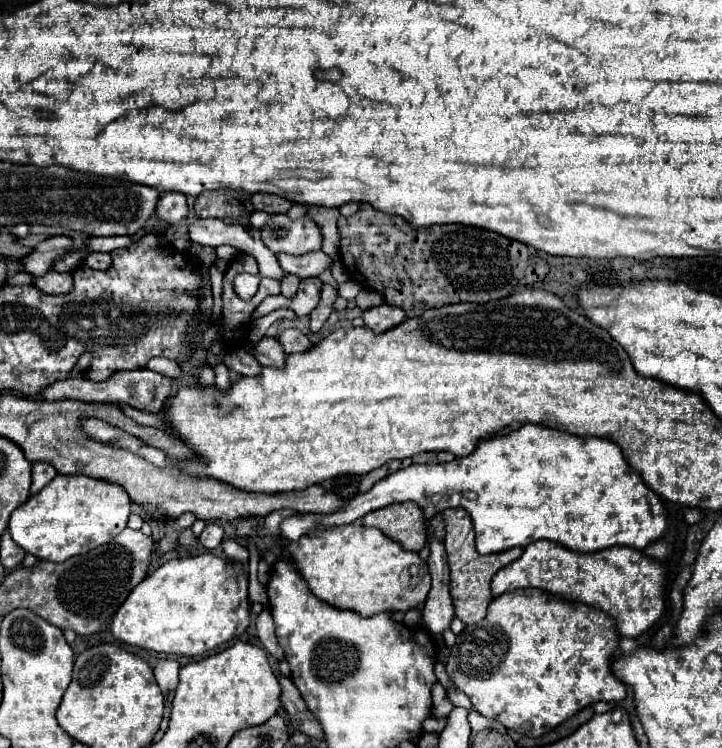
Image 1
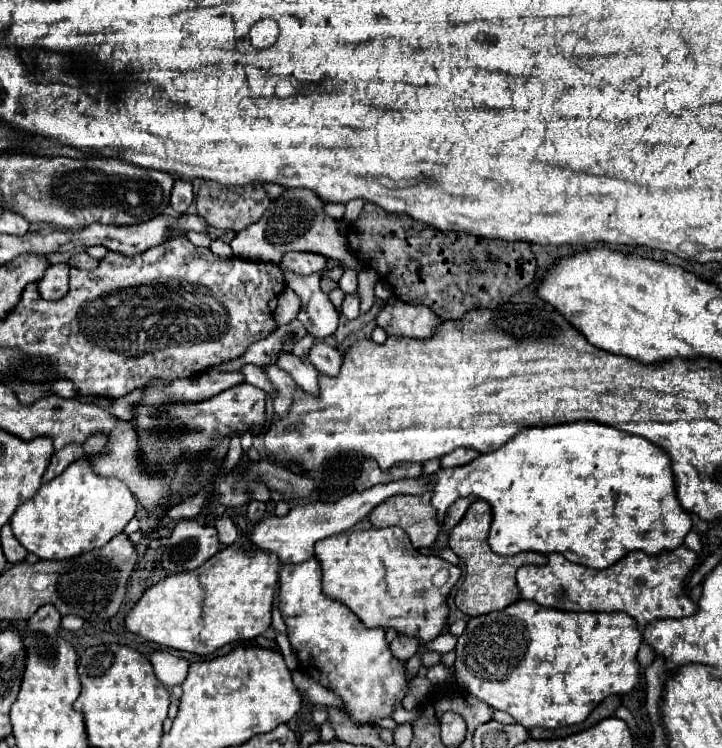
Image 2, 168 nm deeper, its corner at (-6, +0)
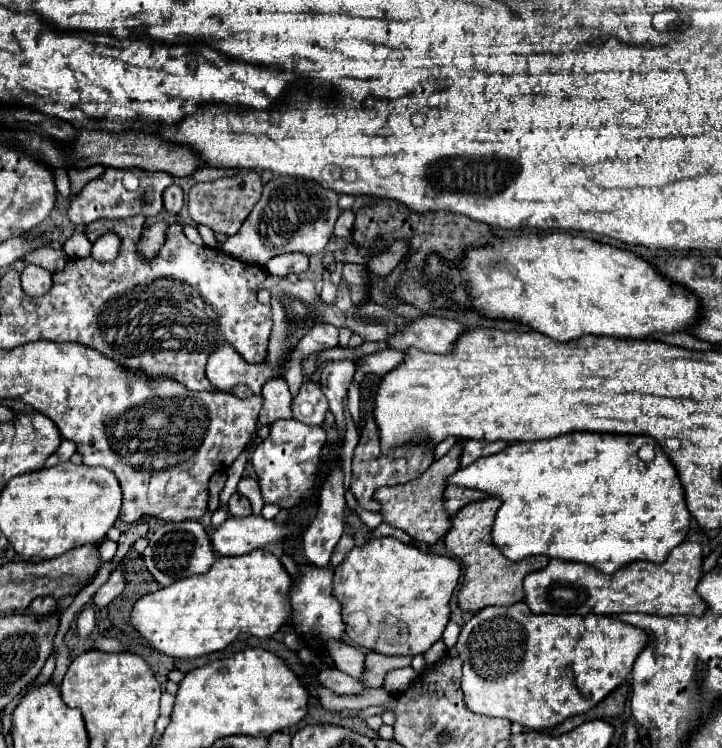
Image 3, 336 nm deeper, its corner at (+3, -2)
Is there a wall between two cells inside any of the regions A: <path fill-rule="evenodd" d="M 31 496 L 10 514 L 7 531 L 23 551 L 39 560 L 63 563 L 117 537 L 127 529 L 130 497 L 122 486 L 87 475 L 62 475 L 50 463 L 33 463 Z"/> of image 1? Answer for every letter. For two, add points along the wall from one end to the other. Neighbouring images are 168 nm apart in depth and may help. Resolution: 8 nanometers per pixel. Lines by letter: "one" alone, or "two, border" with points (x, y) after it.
A: two, border (58, 474), (35, 493), (31, 494)

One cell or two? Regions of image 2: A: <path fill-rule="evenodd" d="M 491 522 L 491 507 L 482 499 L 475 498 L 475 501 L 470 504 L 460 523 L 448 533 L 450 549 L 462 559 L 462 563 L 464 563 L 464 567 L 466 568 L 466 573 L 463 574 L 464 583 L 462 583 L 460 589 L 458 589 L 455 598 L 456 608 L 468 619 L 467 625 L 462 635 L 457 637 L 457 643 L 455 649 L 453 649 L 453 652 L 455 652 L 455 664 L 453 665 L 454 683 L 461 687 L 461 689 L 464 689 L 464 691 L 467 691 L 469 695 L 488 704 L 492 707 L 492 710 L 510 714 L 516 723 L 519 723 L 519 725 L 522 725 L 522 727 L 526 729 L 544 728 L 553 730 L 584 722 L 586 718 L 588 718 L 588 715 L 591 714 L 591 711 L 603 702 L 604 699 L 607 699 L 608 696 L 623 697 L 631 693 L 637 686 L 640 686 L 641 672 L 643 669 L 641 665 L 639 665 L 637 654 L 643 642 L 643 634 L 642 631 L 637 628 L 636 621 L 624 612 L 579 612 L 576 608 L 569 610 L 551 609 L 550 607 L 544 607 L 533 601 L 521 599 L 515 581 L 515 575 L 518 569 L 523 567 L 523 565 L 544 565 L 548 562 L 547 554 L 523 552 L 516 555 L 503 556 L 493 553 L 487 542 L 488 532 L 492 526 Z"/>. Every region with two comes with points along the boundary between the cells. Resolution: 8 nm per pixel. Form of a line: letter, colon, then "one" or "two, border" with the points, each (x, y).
A: two, border (520, 598), (501, 609), (492, 610), (468, 619)

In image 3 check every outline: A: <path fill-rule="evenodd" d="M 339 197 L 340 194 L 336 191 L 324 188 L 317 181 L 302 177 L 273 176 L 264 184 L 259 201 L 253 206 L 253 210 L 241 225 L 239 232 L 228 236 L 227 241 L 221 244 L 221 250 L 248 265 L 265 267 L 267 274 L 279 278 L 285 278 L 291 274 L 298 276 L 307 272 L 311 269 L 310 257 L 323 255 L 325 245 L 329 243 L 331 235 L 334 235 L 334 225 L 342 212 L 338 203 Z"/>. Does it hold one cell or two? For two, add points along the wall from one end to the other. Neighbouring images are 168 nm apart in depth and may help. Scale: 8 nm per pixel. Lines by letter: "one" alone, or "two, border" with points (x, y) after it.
A: two, border (309, 257), (302, 252), (286, 252), (273, 256), (265, 266)

